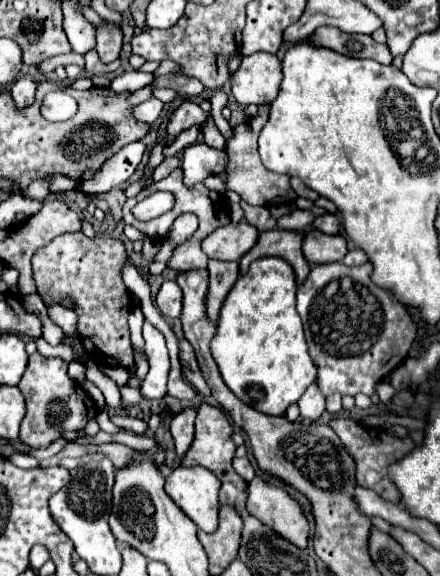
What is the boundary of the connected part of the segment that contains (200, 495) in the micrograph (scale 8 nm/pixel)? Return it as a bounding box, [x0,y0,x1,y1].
[165,465,221,533]

